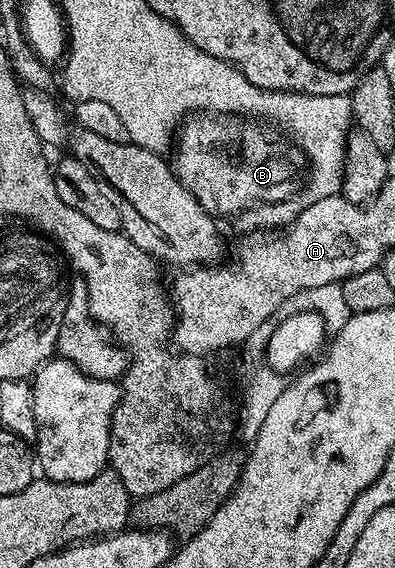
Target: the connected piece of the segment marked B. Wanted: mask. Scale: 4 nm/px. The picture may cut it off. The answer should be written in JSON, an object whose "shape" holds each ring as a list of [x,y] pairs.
{"shape":[[[209,113],[194,114],[181,125],[175,139],[175,150],[172,152],[174,155],[171,166],[174,175],[197,198],[205,211],[214,217],[236,217],[242,211],[248,211],[262,203],[282,203],[284,199],[294,198],[300,187],[302,190],[301,170],[306,170],[307,160],[300,146],[294,145],[288,138],[276,139],[269,131],[249,131],[241,139],[241,156],[233,155],[229,148],[233,143],[233,135],[225,128],[224,122],[226,123],[224,118],[214,117]]]}

